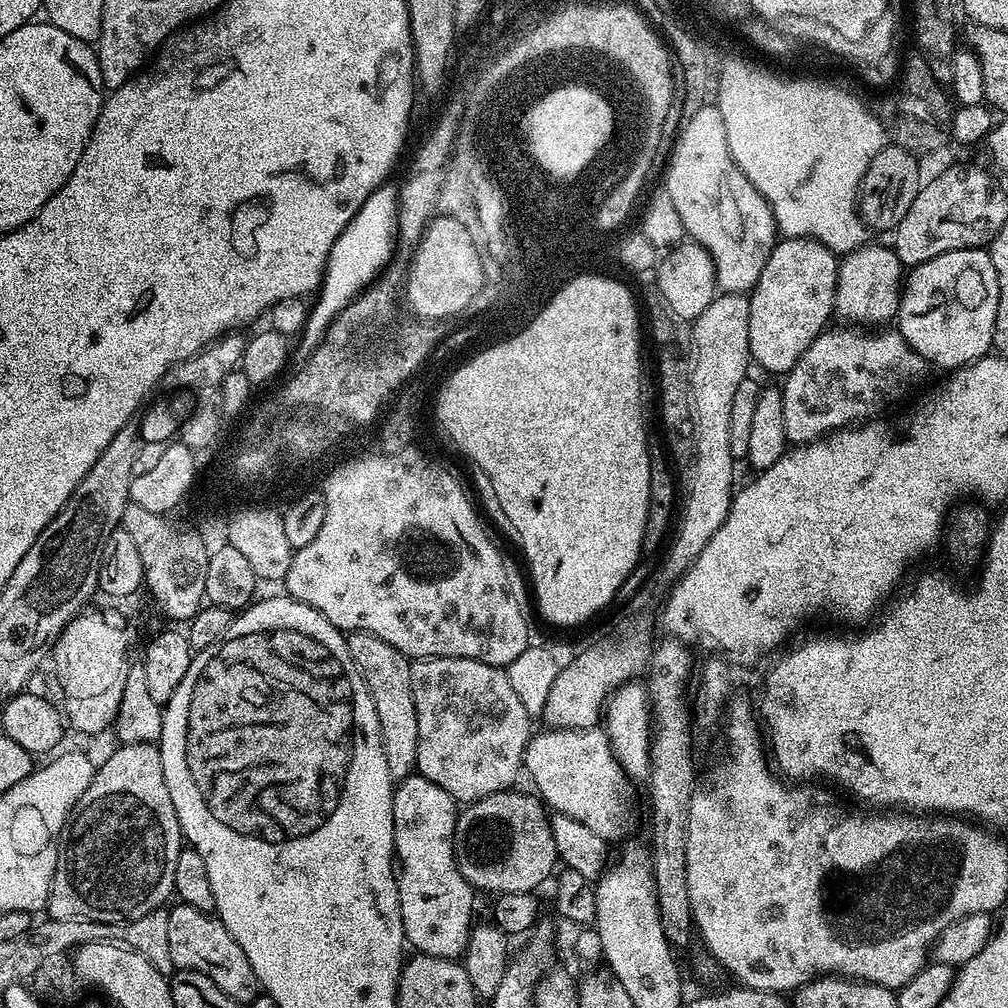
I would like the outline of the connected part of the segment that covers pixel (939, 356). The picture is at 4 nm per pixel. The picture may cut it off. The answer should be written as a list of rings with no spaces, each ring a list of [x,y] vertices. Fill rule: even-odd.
[[[983,247],[960,248],[915,265],[905,277],[896,328],[924,360],[955,370],[987,355],[994,344],[998,276],[991,253]]]

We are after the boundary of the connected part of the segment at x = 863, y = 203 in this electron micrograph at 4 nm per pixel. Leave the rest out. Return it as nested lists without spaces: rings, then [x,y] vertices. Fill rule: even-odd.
[[[889,143],[866,166],[866,174],[860,183],[858,211],[861,220],[869,229],[888,228],[894,230],[906,218],[906,210],[914,206],[914,198],[920,193],[920,164],[915,155],[898,145]]]

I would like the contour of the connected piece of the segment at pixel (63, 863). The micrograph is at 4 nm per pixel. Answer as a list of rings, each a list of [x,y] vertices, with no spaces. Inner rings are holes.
[[[120,744],[117,752],[112,752],[104,760],[104,765],[97,767],[92,773],[90,786],[76,799],[72,814],[64,826],[63,832],[58,837],[58,859],[56,870],[51,873],[52,889],[48,895],[46,912],[53,920],[97,920],[100,924],[119,926],[129,920],[137,920],[150,914],[156,908],[164,908],[174,896],[174,865],[178,862],[178,854],[182,847],[182,833],[180,823],[174,810],[174,802],[170,802],[170,790],[166,786],[166,778],[162,774],[162,758],[159,747],[151,744]]]

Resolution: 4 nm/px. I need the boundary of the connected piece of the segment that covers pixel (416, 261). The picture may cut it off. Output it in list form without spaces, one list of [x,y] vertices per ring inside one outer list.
[[[437,222],[436,228],[425,232],[416,252],[410,257],[408,279],[402,288],[403,299],[408,299],[416,315],[413,317],[444,322],[451,312],[460,308],[460,304],[468,304],[468,296],[472,296],[472,292],[476,292],[476,284],[480,284],[477,259],[470,236],[458,222]]]

